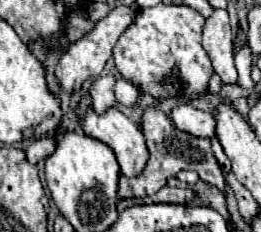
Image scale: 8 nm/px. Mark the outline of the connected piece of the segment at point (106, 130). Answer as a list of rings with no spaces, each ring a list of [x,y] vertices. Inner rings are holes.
[[[90,108],[82,120],[82,128],[90,138],[96,138],[112,148],[124,176],[140,176],[146,168],[148,146],[144,134],[118,108],[110,108],[104,116]]]

